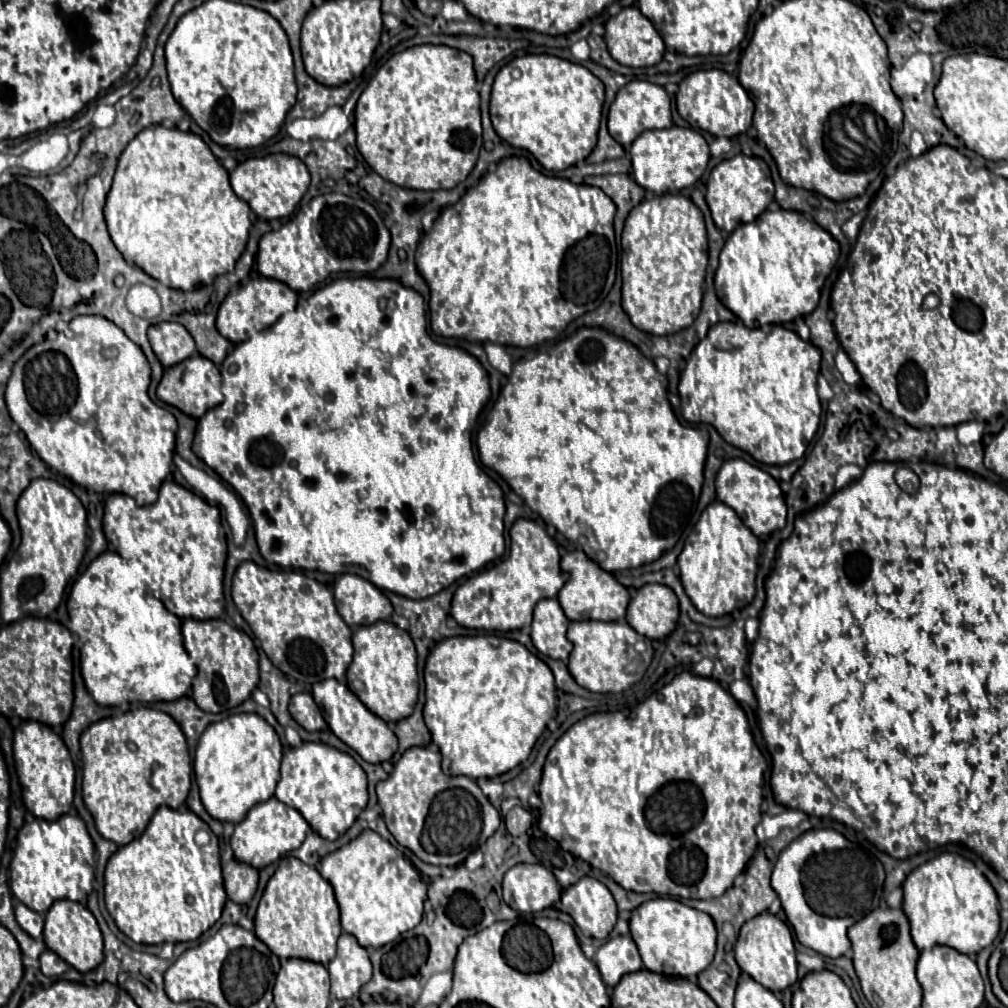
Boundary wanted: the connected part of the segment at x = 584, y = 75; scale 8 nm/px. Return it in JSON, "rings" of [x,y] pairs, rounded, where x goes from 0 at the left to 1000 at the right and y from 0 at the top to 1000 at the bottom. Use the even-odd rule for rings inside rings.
{"rings":[[[518,55],[508,59],[494,70],[488,84],[486,116],[492,132],[508,146],[526,150],[534,158],[534,162],[544,170],[558,170],[581,158],[589,148],[597,116],[597,102],[599,102],[599,84],[579,64],[565,63],[550,55]],[[510,68],[516,70],[514,78],[508,76]]]}

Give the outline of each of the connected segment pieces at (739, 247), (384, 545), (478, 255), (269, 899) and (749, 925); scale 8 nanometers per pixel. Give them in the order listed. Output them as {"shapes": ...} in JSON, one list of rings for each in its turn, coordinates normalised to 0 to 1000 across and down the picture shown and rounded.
{"shapes":[[[[760,207],[750,219],[734,223],[724,231],[714,251],[714,263],[708,275],[712,297],[732,313],[740,324],[754,324],[760,320],[780,320],[794,313],[808,309],[813,297],[813,287],[829,263],[833,253],[831,239],[813,223],[800,217],[796,211],[784,207]]],[[[331,277],[327,283],[313,287],[312,293],[298,299],[292,311],[280,313],[266,326],[236,340],[218,366],[222,398],[196,416],[192,449],[240,493],[252,517],[258,549],[266,559],[331,570],[353,568],[379,586],[389,586],[405,594],[425,594],[500,551],[500,491],[496,481],[478,467],[468,447],[470,406],[478,406],[486,394],[484,370],[464,348],[433,340],[425,332],[421,297],[409,285],[393,277]]],[[[500,156],[492,162],[492,168],[488,172],[482,172],[474,184],[466,186],[454,201],[442,205],[437,215],[431,219],[429,227],[421,233],[421,237],[415,241],[413,247],[413,263],[417,273],[423,277],[427,285],[427,324],[437,334],[456,334],[464,338],[488,338],[494,342],[508,342],[508,344],[528,344],[538,338],[550,336],[556,332],[562,322],[583,311],[589,309],[603,289],[609,283],[611,277],[611,237],[609,237],[609,211],[611,203],[607,203],[607,197],[601,191],[595,191],[595,188],[587,184],[571,184],[563,178],[556,176],[544,176],[536,170],[532,170],[522,156]]],[[[290,848],[278,852],[278,858],[274,860],[272,868],[268,870],[268,874],[266,874],[266,878],[264,878],[264,882],[260,886],[252,916],[254,916],[254,922],[252,922],[254,930],[258,934],[262,934],[266,938],[266,941],[270,941],[270,945],[274,945],[276,949],[308,951],[308,953],[315,953],[319,957],[325,957],[331,951],[331,947],[333,947],[333,932],[339,926],[335,894],[333,894],[329,878],[312,860],[300,856],[298,852],[294,852]]],[[[762,904],[740,914],[734,922],[732,936],[730,936],[730,955],[738,965],[742,965],[746,971],[750,971],[752,975],[756,975],[760,981],[768,985],[788,977],[792,972],[792,955],[788,932],[782,918]]]]}

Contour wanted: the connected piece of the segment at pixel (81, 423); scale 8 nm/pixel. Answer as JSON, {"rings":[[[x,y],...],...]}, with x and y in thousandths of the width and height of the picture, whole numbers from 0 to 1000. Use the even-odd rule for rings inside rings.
{"rings":[[[77,313],[69,318],[69,326],[75,330],[73,336],[58,330],[54,338],[30,344],[16,358],[4,392],[10,414],[24,428],[38,453],[48,463],[67,471],[79,483],[99,489],[125,489],[135,495],[137,501],[153,499],[161,477],[169,469],[175,416],[147,394],[147,356],[141,346],[105,314]]]}

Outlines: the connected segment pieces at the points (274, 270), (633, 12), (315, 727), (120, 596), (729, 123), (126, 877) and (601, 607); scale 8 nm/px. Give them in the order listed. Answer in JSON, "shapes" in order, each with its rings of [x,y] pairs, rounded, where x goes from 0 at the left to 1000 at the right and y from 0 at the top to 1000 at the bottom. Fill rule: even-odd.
{"shapes":[[[[323,191],[312,195],[278,227],[258,237],[254,263],[262,275],[276,277],[292,289],[308,289],[329,271],[373,269],[383,259],[385,245],[387,229],[365,199],[349,197],[339,191]]],[[[621,7],[617,9],[611,17],[605,17],[601,21],[601,45],[605,55],[623,66],[645,66],[651,64],[657,55],[659,55],[659,41],[653,35],[653,31],[649,29],[649,25],[635,13],[635,9],[631,7]]],[[[294,688],[288,695],[288,709],[296,719],[300,719],[304,725],[319,725],[323,721],[323,715],[312,697],[308,688]]],[[[105,547],[97,551],[75,574],[67,592],[67,608],[73,622],[81,626],[79,662],[85,684],[99,699],[173,695],[177,691],[189,688],[188,680],[195,669],[195,662],[194,652],[183,644],[180,626],[183,614],[167,608],[161,596],[157,596],[147,586],[147,580],[141,576],[139,568],[117,549]]],[[[694,68],[677,78],[671,92],[671,108],[688,128],[698,128],[708,136],[730,136],[738,132],[748,114],[748,102],[732,78],[714,68]]],[[[159,801],[149,813],[145,824],[129,834],[127,838],[117,840],[117,844],[107,852],[103,864],[103,888],[105,900],[113,910],[117,922],[125,926],[135,936],[157,938],[157,936],[177,936],[177,934],[192,934],[200,926],[204,926],[220,906],[224,896],[222,872],[220,872],[219,847],[216,842],[216,830],[210,826],[206,838],[196,840],[192,834],[194,824],[206,824],[206,818],[194,811],[190,805],[175,805],[169,801]]],[[[577,545],[565,547],[558,553],[558,566],[562,566],[563,574],[554,588],[554,596],[565,616],[579,616],[579,614],[615,616],[619,614],[621,602],[625,596],[623,584],[617,578],[613,578],[603,566],[591,561]]]]}

